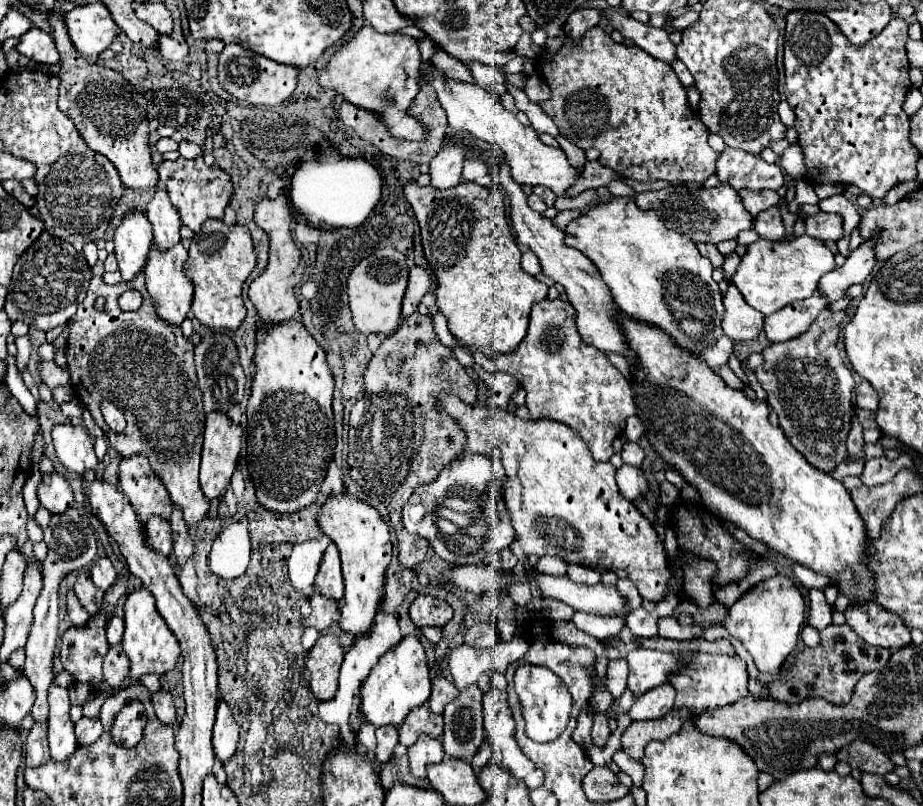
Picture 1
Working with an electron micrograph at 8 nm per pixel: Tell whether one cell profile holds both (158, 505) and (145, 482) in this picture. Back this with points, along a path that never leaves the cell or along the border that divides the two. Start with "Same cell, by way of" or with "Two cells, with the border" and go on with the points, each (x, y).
Same cell, by way of (144, 497)

